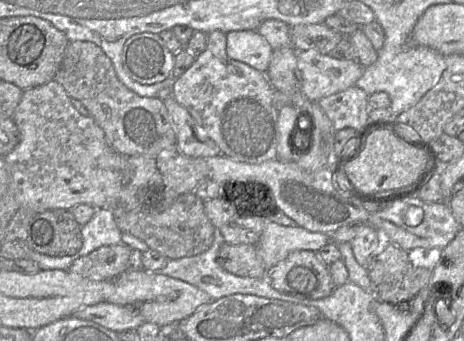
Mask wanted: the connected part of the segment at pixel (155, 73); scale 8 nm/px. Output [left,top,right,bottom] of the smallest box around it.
[121,32,174,85]

